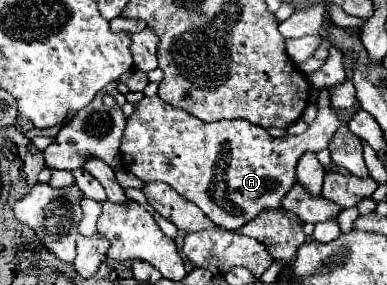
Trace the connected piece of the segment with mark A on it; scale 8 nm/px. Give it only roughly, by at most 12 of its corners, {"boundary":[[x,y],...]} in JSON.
{"boundary":[[144,96],[124,170],[166,182],[226,230],[296,182],[360,110],[320,108],[300,136],[202,122]]}

